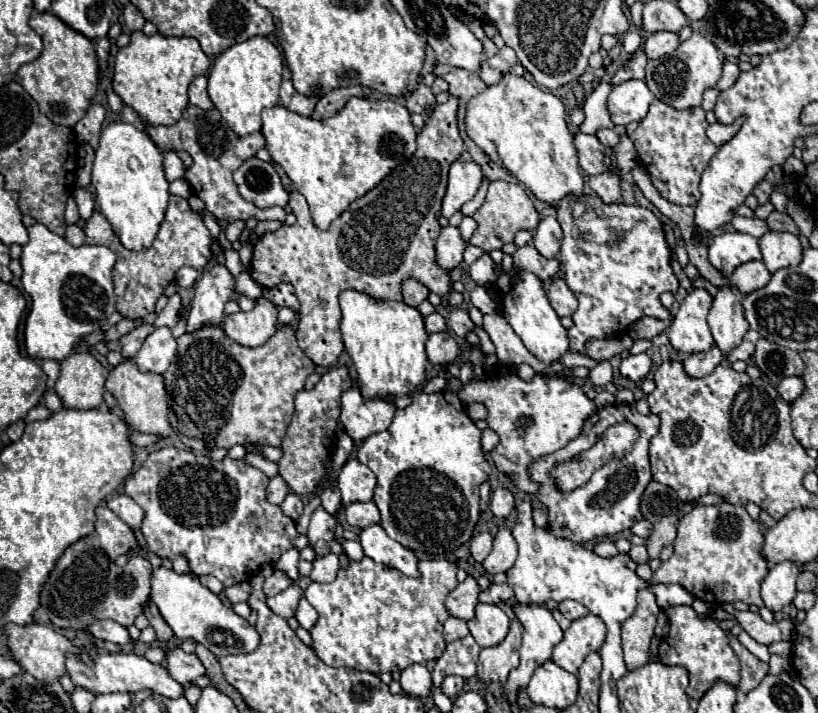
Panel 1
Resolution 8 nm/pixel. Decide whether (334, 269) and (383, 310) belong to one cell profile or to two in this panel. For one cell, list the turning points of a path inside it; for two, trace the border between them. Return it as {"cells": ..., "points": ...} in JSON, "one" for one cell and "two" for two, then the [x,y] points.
{"cells":"two","points":[[340,326],[343,314],[338,296],[342,290],[351,288],[361,290],[363,293],[368,293],[371,297],[377,299],[402,300]]}

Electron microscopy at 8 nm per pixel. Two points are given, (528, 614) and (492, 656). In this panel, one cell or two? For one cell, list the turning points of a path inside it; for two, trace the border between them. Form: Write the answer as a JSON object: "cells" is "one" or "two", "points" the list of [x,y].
{"cells":"two","points":[[504,685],[509,678],[509,673],[512,673],[520,663],[519,649],[522,645],[522,627],[515,620]]}

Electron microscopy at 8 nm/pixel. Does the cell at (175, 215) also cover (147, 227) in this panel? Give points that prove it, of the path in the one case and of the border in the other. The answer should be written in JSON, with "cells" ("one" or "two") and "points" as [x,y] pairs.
{"cells":"two","points":[[97,209],[111,224],[115,235],[117,235],[125,249],[142,251],[148,249],[157,236],[159,227],[165,218],[170,194]]}

